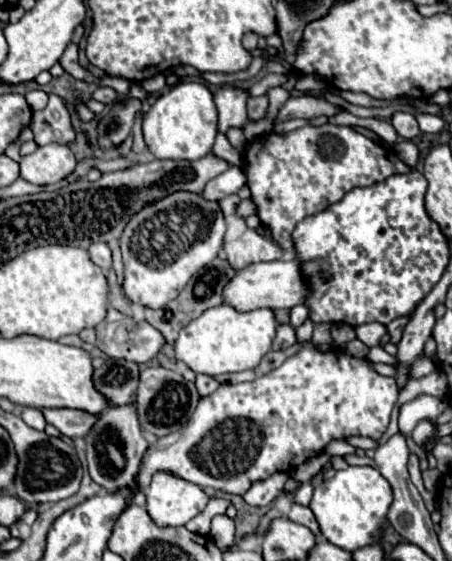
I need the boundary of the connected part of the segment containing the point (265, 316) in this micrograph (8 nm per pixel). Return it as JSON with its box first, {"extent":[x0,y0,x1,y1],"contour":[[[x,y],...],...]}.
{"extent":[175,305,279,375],"contour":[[[219,305],[207,309],[179,331],[179,337],[175,341],[175,357],[177,361],[189,365],[195,373],[203,375],[221,375],[221,373],[255,369],[261,357],[267,351],[271,351],[277,325],[279,323],[271,309],[255,309],[249,313],[239,313],[229,305]]]}

